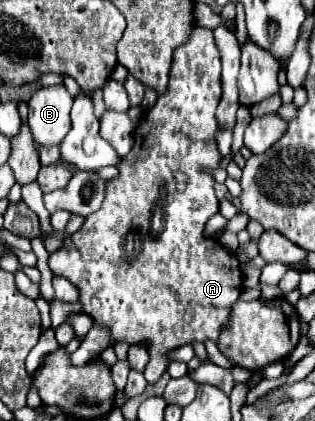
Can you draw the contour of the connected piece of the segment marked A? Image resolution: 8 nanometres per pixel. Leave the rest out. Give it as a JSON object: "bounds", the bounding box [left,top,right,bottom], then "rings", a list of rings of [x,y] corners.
{"bounds":[48,25,242,383],"rings":[[[196,25],[186,43],[174,49],[168,87],[158,95],[154,107],[144,111],[134,133],[134,149],[120,157],[116,165],[118,177],[106,183],[102,207],[88,215],[82,229],[66,237],[64,245],[48,259],[52,273],[70,279],[80,289],[84,313],[92,315],[98,325],[112,329],[114,343],[148,343],[150,363],[144,369],[148,383],[156,383],[166,371],[166,351],[194,341],[216,341],[242,289],[242,271],[236,255],[226,251],[216,239],[204,237],[206,221],[218,213],[218,199],[214,195],[216,181],[206,169],[218,169],[222,165],[222,155],[214,139],[220,131],[216,119],[220,99],[220,55],[212,29]]]}

